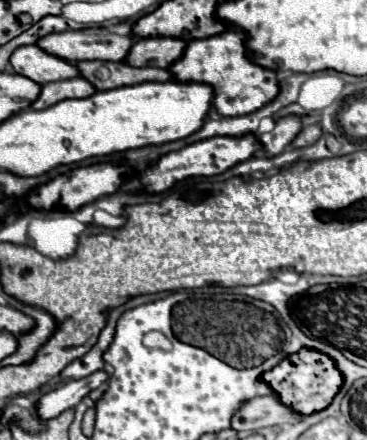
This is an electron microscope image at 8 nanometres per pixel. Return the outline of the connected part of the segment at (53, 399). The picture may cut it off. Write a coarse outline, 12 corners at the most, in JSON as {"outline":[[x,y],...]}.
{"outline":[[97,370],[91,376],[63,382],[41,396],[37,416],[59,416],[75,408],[109,374]]}

